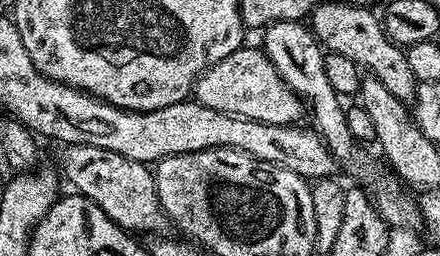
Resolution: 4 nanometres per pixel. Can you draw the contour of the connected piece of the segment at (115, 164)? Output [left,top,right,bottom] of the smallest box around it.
[62,143,168,233]

